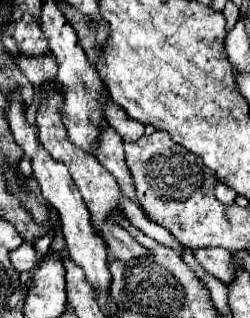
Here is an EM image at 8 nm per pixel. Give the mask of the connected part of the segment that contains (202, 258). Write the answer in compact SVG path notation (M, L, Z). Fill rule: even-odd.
M198 248L198 250L194 250L194 258L208 274L222 280L224 284L228 284L234 278L232 268L230 268L232 254L228 250L224 250L224 248Z

